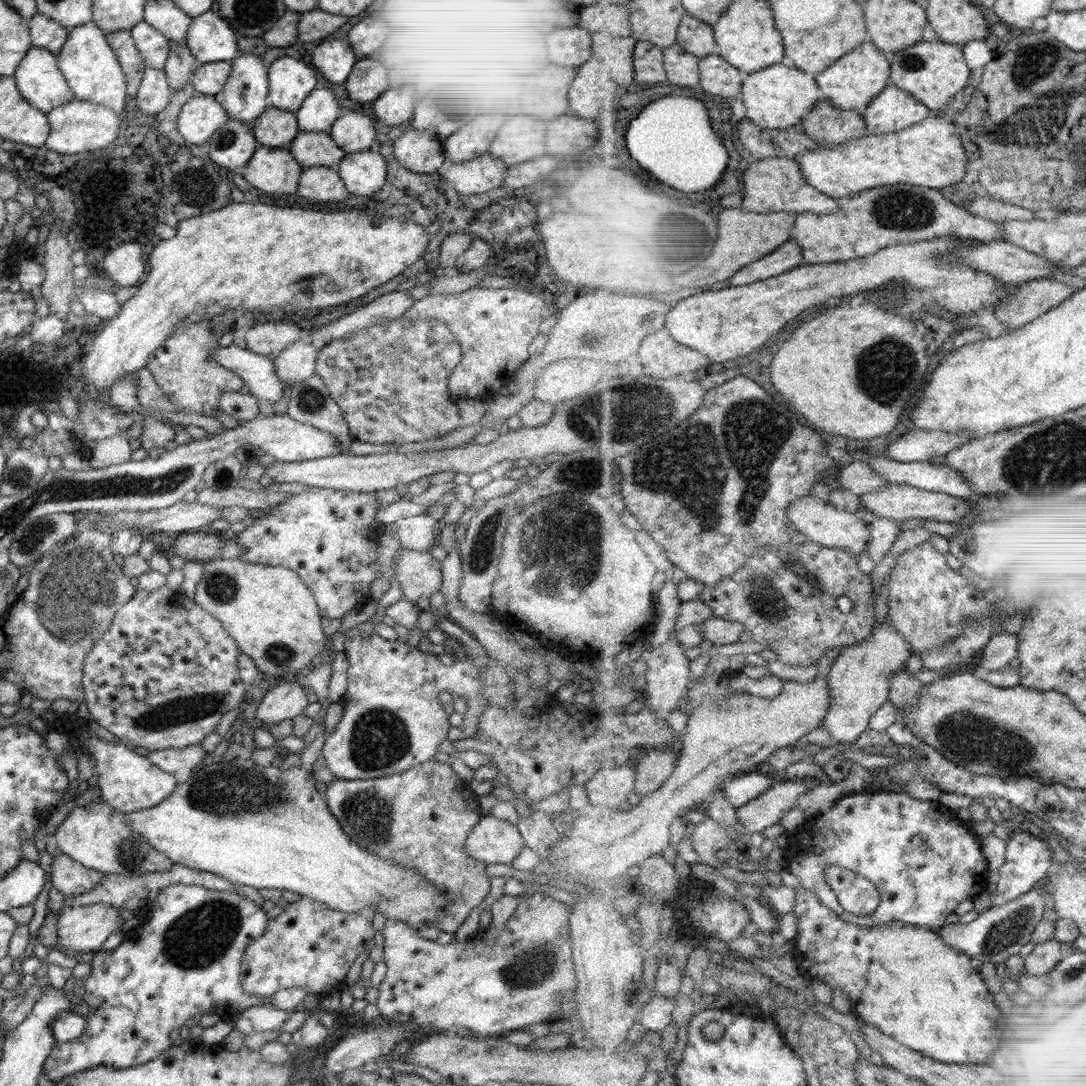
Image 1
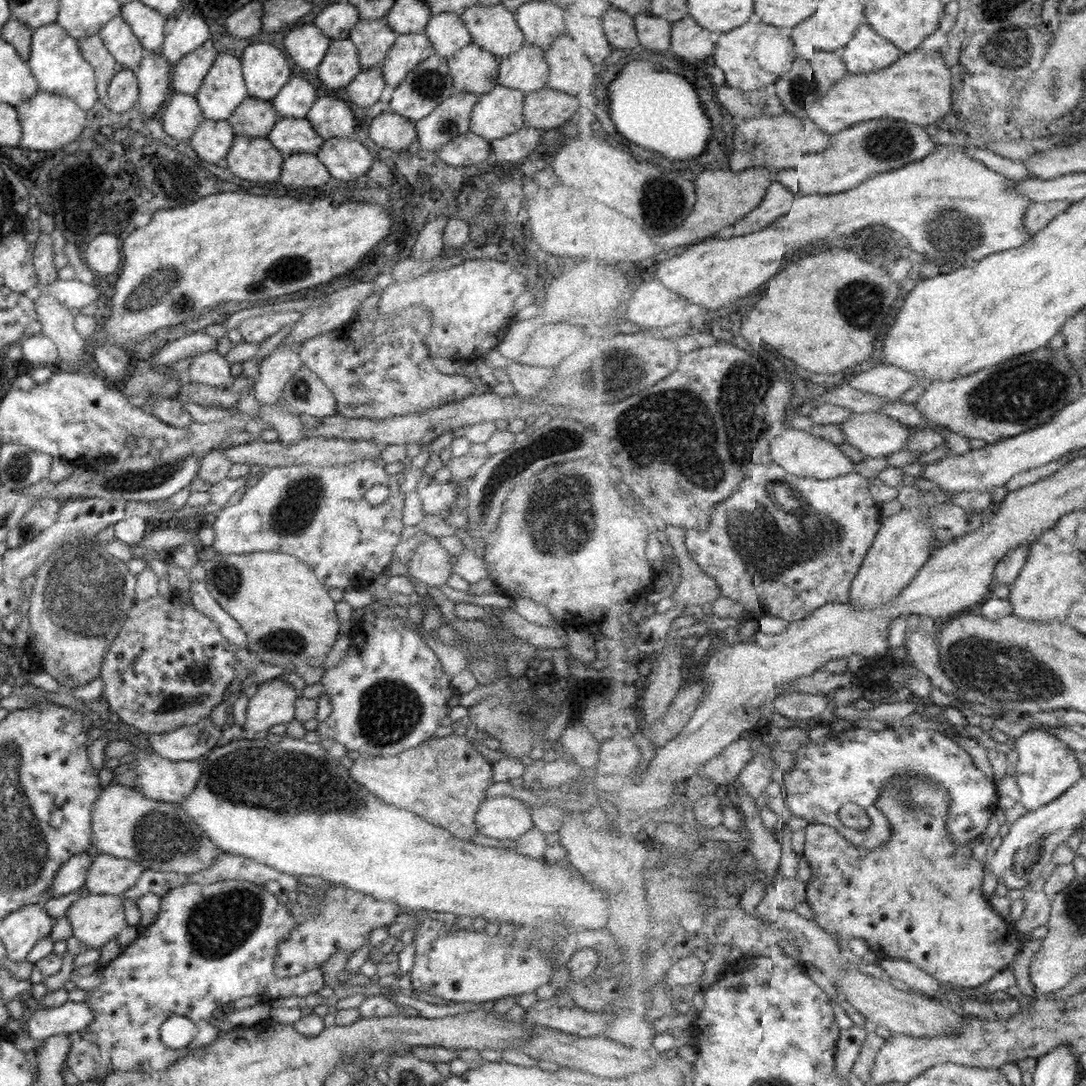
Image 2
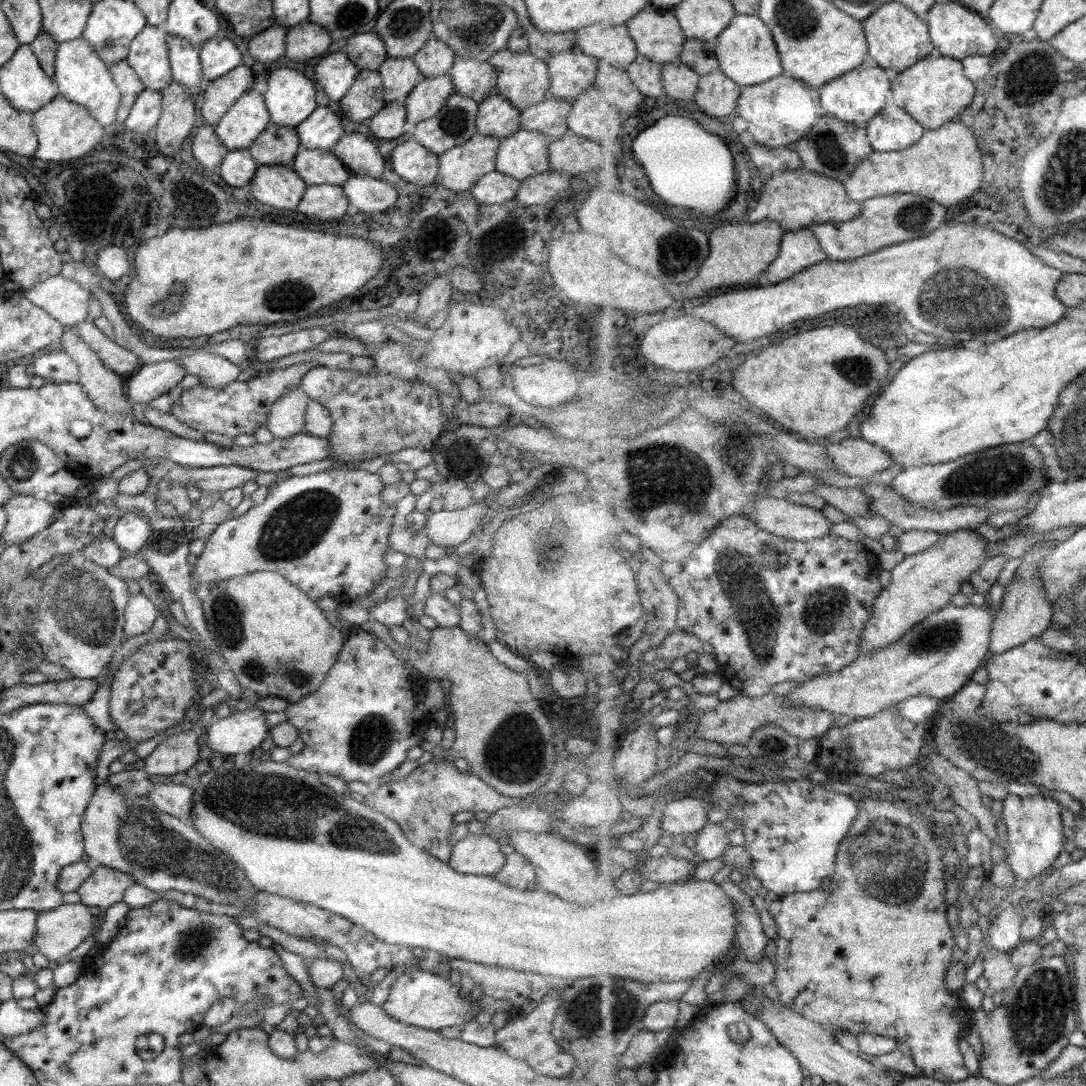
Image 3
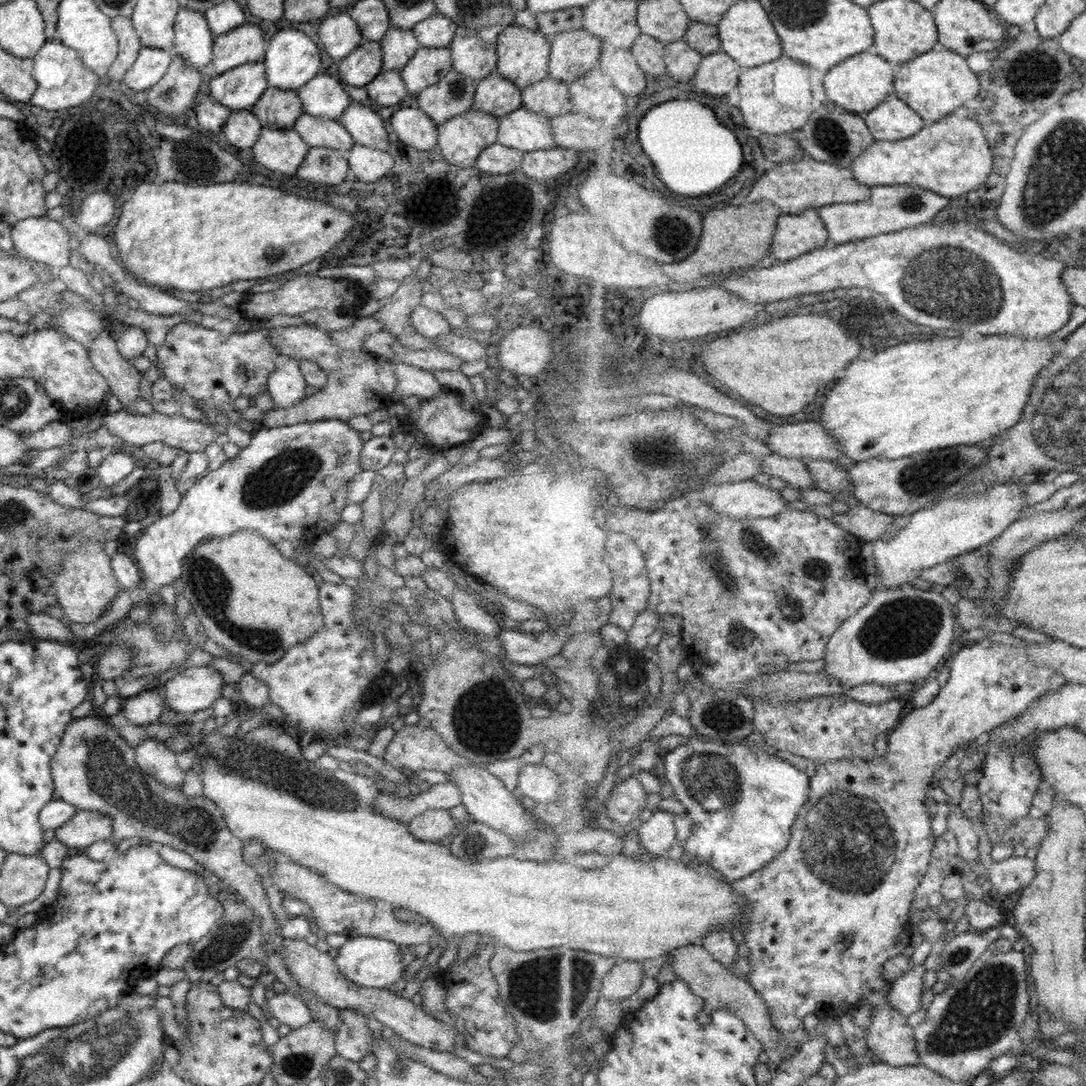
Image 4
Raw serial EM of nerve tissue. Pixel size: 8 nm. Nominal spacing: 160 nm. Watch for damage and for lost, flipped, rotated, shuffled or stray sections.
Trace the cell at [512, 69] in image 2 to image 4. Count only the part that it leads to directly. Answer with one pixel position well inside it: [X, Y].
[550, 98]

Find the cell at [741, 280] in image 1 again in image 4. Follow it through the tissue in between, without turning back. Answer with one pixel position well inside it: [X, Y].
[798, 235]

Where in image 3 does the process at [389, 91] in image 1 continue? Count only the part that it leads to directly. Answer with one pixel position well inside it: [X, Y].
[388, 124]

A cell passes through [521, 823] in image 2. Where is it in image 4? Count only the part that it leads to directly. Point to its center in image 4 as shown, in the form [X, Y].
[431, 826]

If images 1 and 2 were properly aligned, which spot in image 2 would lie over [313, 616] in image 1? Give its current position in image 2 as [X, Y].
[318, 594]

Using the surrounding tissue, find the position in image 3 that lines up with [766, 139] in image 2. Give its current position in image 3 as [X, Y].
[787, 188]

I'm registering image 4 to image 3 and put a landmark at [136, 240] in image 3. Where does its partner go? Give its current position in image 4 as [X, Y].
[132, 187]

